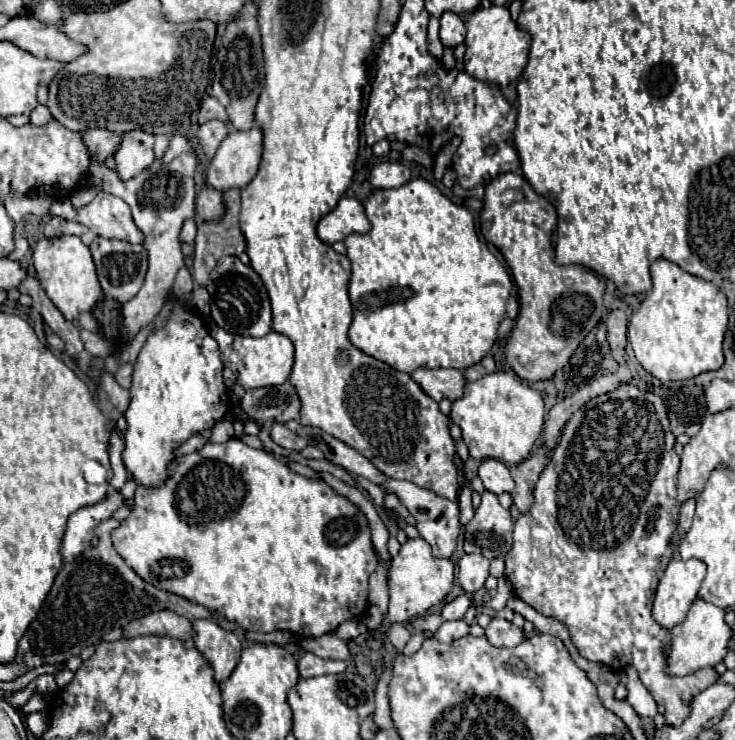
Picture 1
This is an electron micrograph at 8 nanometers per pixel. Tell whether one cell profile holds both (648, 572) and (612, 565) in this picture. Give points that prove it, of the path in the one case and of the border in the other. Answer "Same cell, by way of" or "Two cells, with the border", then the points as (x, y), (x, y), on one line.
Same cell, by way of (639, 568), (613, 555)

